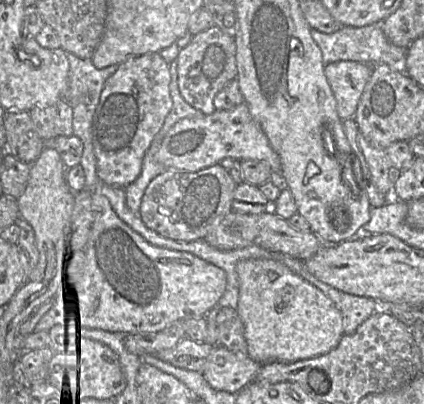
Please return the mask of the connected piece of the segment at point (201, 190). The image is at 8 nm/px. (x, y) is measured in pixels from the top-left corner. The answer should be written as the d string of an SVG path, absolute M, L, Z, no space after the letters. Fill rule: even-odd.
M220 164L198 172L167 169L146 188L139 214L149 229L164 238L184 242L203 240L211 227L232 211L236 186L229 171Z

